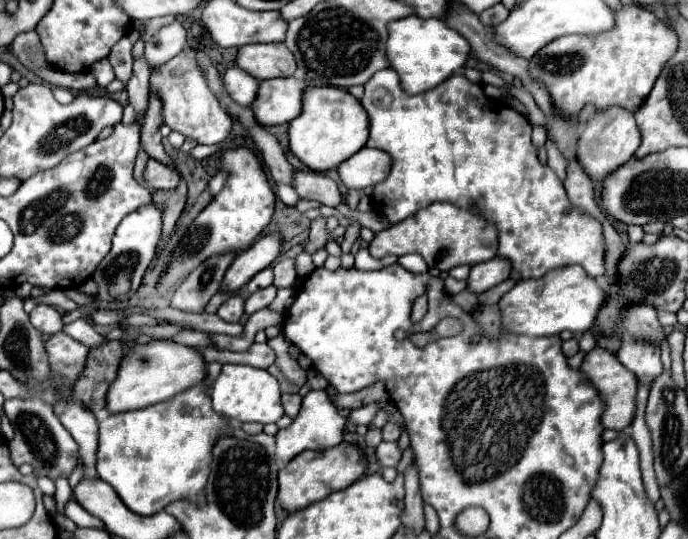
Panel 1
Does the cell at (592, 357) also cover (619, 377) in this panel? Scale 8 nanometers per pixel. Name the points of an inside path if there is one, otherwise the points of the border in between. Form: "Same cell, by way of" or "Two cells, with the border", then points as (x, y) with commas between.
Same cell, by way of (599, 383)

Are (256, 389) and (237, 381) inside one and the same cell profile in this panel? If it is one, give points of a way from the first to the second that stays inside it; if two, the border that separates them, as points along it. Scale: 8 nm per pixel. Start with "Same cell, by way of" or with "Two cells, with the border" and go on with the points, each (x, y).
Same cell, by way of (251, 379)

